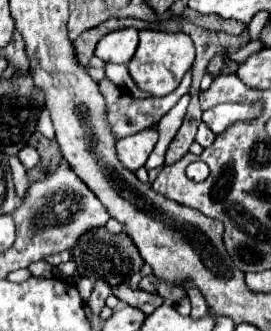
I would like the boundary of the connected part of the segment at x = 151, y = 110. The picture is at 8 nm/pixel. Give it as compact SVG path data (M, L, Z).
M192 72L184 74L180 86L172 94L168 94L164 98L136 98L128 90L122 90L120 86L116 86L112 80L108 80L108 78L100 80L98 86L100 86L100 92L102 92L104 100L106 100L106 120L108 120L108 126L112 130L114 138L124 138L124 136L130 136L130 134L140 132L144 128L156 126L158 120L188 92L188 86L190 84L192 84Z

